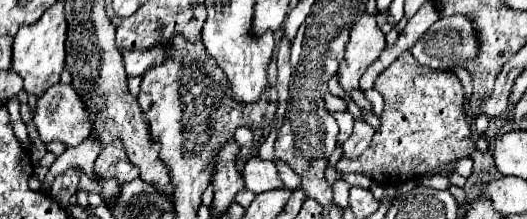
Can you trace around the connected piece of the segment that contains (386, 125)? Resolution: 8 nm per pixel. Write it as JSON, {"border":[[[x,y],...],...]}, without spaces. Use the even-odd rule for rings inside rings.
{"border":[[[411,53],[399,55],[375,81],[373,89],[377,89],[383,97],[383,113],[379,115],[381,125],[373,135],[371,145],[355,159],[341,157],[337,163],[337,173],[361,173],[367,175],[373,183],[381,187],[399,185],[401,181],[409,181],[413,177],[423,175],[427,169],[443,167],[455,163],[459,157],[471,157],[475,143],[471,141],[471,129],[465,121],[463,113],[463,85],[459,83],[457,75],[443,73],[435,69],[427,69],[427,65],[419,65]]]}

